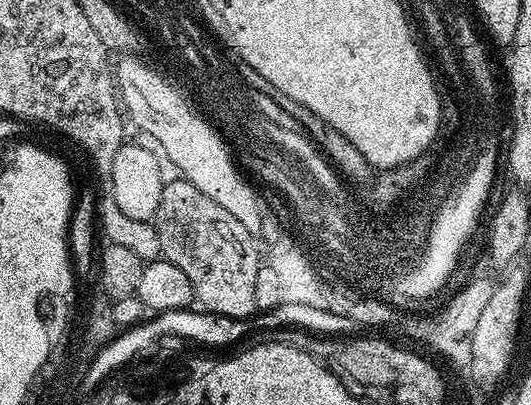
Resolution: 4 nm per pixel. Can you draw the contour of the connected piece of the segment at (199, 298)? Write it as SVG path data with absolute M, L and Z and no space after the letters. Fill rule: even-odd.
M173 177L165 182L160 194L154 226L158 233L161 256L178 265L182 273L186 273L190 285L194 285L195 302L201 303L199 306L205 312L238 319L248 319L252 314L257 314L254 285L262 264L262 255L261 252L260 255L256 252L254 235L247 232L245 226L232 213L222 209L221 205L212 201L206 193L194 189L194 185L190 185L185 179Z

